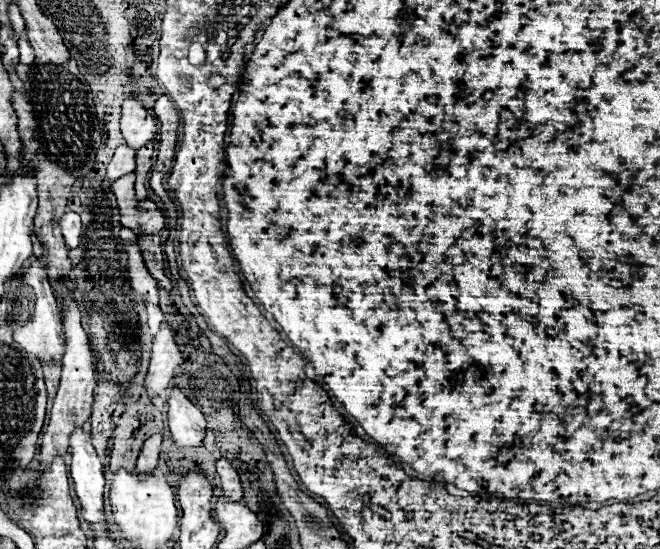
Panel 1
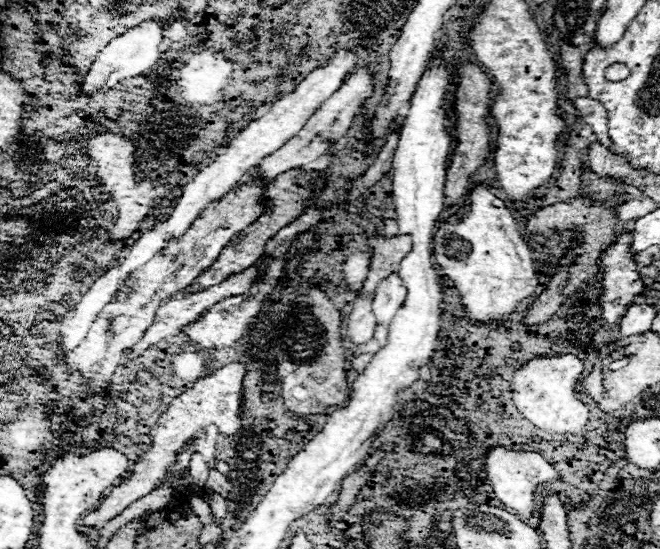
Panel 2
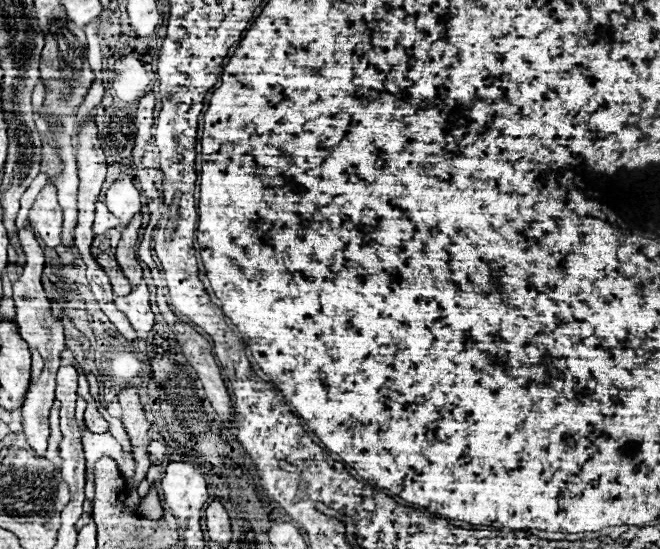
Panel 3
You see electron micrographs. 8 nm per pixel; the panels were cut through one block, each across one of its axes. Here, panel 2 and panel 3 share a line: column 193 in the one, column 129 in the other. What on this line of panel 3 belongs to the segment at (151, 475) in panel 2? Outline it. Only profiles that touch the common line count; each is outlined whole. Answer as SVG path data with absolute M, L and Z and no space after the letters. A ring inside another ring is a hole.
M124 388L120 394L118 394L118 402L122 406L122 424L126 428L126 434L130 436L130 442L132 442L132 456L134 456L134 462L136 462L136 470L134 470L134 476L130 480L132 488L138 488L138 484L144 480L146 476L146 470L150 466L150 460L148 460L148 452L146 452L146 446L148 446L148 430L150 430L150 422L144 418L144 410L142 410L142 404L140 404L140 398L136 394L136 388Z

